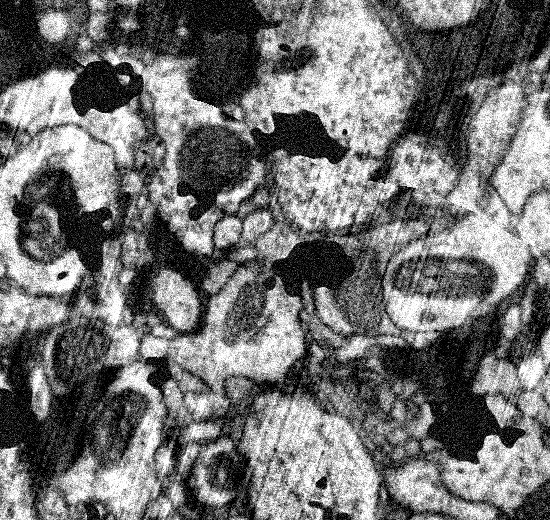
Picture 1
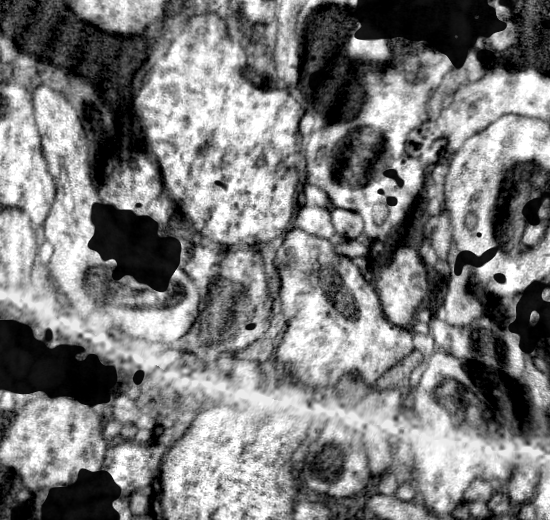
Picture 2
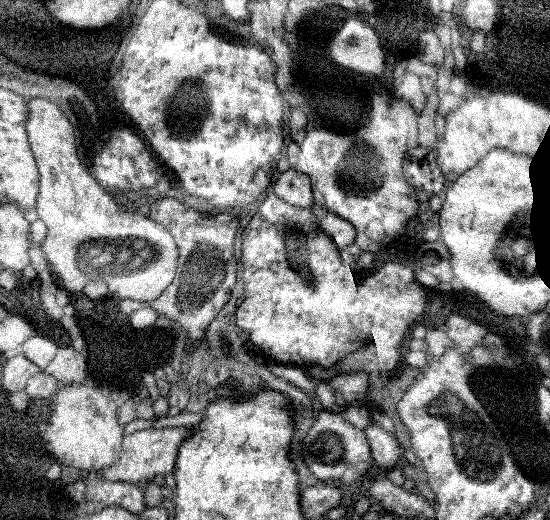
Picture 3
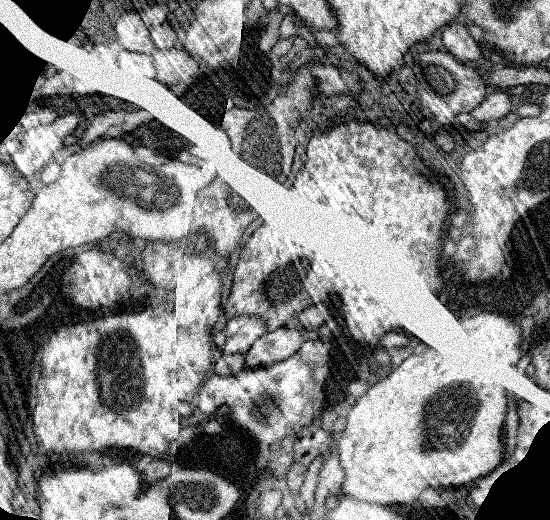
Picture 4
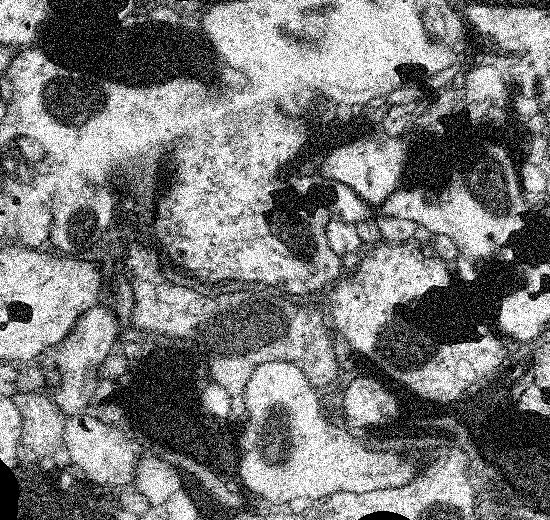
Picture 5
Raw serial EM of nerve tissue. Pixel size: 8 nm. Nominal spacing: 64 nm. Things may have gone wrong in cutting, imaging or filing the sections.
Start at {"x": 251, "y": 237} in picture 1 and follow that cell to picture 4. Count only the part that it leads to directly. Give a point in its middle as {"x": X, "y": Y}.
{"x": 243, "y": 333}

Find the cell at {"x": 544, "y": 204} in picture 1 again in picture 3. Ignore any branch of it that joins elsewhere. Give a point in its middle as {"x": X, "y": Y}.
{"x": 10, "y": 225}

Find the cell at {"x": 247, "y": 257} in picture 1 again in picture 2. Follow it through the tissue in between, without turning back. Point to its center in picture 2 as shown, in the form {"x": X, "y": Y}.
{"x": 348, "y": 250}

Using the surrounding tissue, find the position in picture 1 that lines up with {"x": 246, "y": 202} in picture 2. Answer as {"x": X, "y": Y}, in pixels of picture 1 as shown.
{"x": 328, "y": 188}

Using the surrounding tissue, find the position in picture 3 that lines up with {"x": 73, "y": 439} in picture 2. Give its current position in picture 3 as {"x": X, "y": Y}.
{"x": 94, "y": 423}

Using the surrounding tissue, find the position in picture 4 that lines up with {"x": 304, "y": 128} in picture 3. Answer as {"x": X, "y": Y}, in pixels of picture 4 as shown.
{"x": 196, "y": 407}

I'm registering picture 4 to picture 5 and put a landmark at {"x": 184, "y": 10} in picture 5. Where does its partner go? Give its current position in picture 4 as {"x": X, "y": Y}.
{"x": 546, "y": 308}

